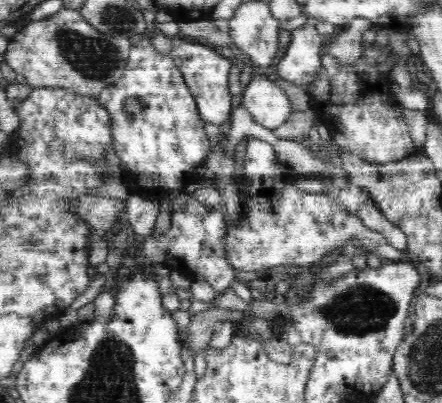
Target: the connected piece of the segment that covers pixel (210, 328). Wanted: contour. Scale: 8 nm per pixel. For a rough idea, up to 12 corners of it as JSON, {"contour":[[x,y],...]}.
{"contour":[[212,307],[194,314],[187,326],[194,354],[209,345],[216,323],[241,322],[240,310]]}

